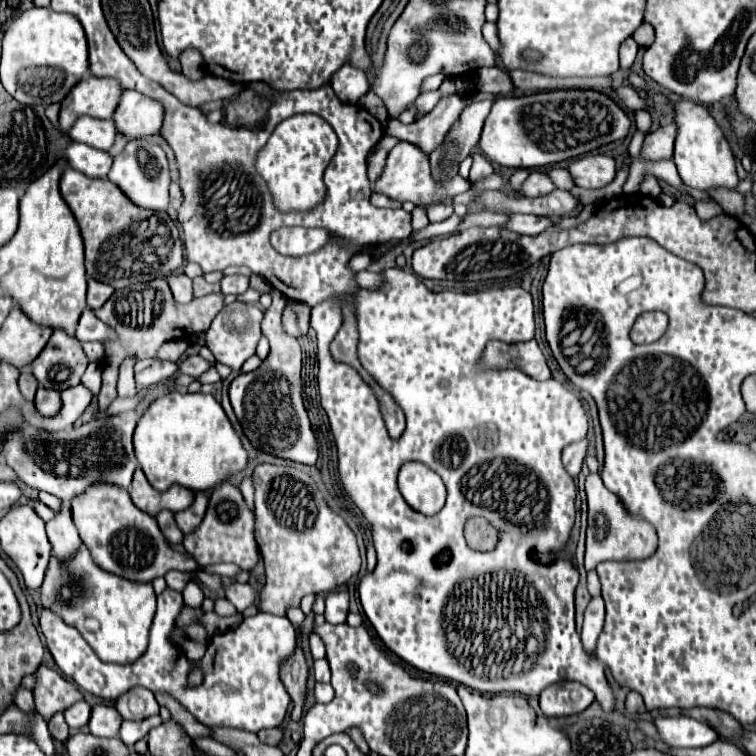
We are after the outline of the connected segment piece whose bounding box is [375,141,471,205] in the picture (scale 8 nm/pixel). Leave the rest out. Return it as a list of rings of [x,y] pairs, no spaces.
[[[399,141],[389,157],[387,157],[387,165],[385,171],[381,175],[381,179],[375,183],[375,191],[383,193],[391,199],[397,201],[411,201],[415,205],[431,205],[431,203],[441,203],[447,197],[455,197],[459,193],[465,193],[471,189],[471,183],[467,179],[463,179],[461,175],[455,175],[453,179],[447,181],[435,181],[431,175],[431,167],[429,167],[429,155],[419,149],[417,145],[409,143],[409,141]]]

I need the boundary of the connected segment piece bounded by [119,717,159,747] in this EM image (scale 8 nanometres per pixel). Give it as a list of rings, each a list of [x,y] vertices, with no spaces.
[[[149,717],[147,721],[137,721],[137,723],[133,723],[133,721],[125,721],[123,725],[121,725],[121,733],[119,733],[119,737],[121,737],[121,741],[129,747],[133,747],[133,743],[135,741],[139,741],[139,739],[143,739],[145,737],[145,727],[157,727],[159,725],[159,717]]]

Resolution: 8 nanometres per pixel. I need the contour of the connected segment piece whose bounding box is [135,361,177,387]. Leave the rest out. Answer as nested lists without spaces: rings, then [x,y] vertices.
[[[161,361],[161,363],[155,363],[153,367],[143,369],[141,373],[137,373],[135,375],[135,381],[137,381],[139,387],[149,387],[153,383],[159,383],[165,377],[171,377],[173,375],[173,369],[177,371],[177,363],[173,367],[173,365],[169,365],[169,361]]]

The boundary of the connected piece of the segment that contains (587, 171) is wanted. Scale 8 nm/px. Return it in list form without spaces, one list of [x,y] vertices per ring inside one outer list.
[[[585,154],[567,167],[573,175],[577,187],[585,189],[601,189],[607,187],[617,173],[615,159],[607,155]]]

